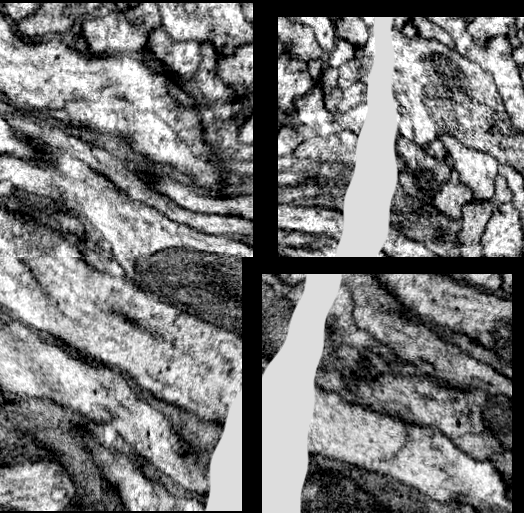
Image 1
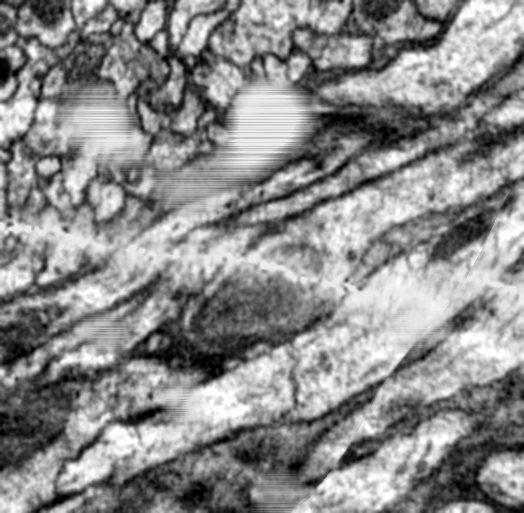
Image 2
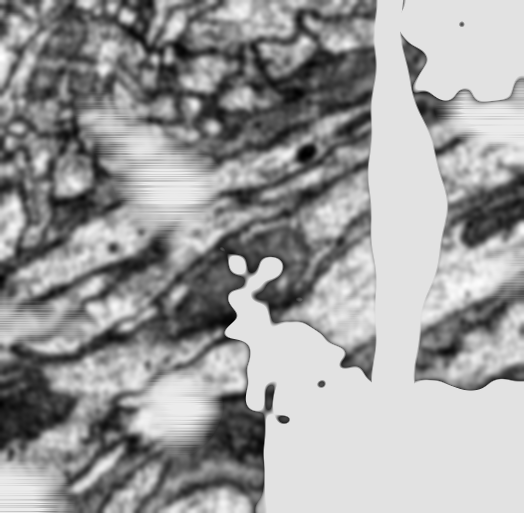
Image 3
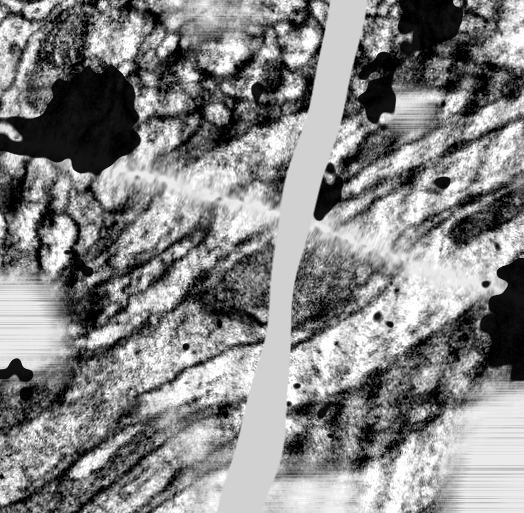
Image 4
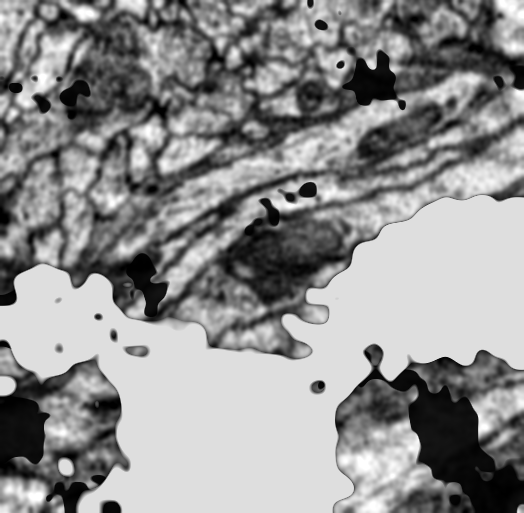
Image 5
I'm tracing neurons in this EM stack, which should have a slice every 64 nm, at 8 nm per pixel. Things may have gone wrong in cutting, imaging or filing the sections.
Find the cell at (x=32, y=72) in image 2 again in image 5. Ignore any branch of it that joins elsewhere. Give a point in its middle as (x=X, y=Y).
(x=45, y=74)

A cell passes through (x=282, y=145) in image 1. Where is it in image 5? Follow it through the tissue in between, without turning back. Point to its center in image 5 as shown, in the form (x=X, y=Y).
(x=253, y=129)

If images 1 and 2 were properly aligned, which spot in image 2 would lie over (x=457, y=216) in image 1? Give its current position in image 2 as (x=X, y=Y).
(x=99, y=208)

